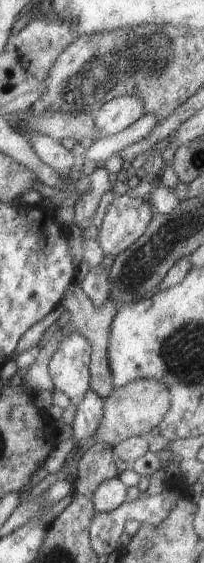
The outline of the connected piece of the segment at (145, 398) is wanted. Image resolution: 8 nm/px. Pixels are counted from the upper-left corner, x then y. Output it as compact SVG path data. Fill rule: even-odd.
M137 379L113 388L109 397L102 401L101 423L98 423L97 429L93 432L93 439L116 448L120 441L128 437L147 436L148 431L165 417L170 403L171 395L167 387L155 379Z

